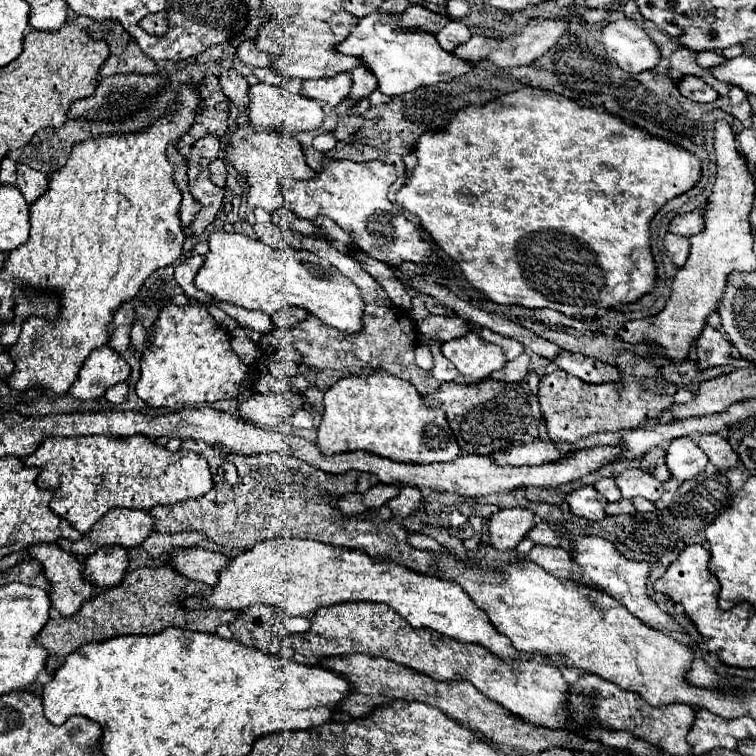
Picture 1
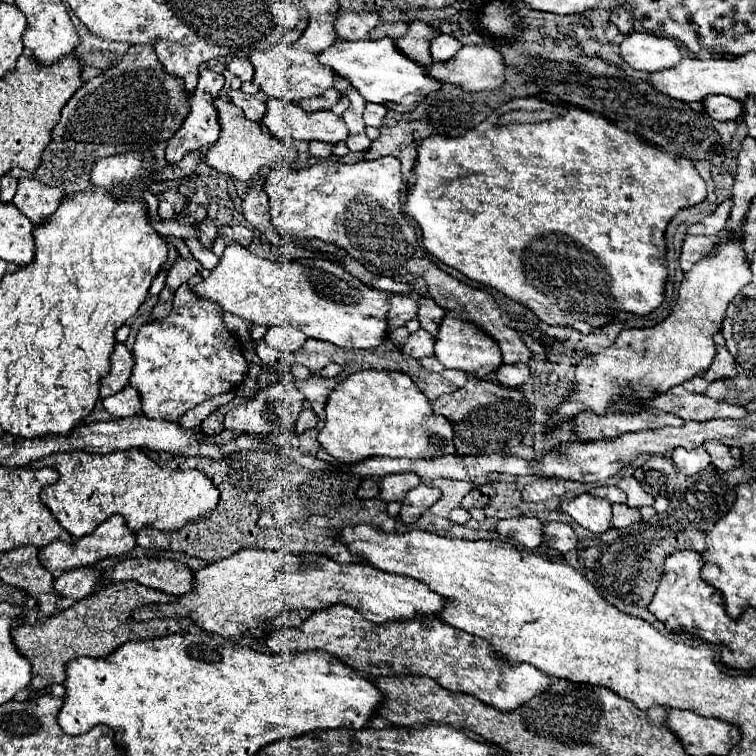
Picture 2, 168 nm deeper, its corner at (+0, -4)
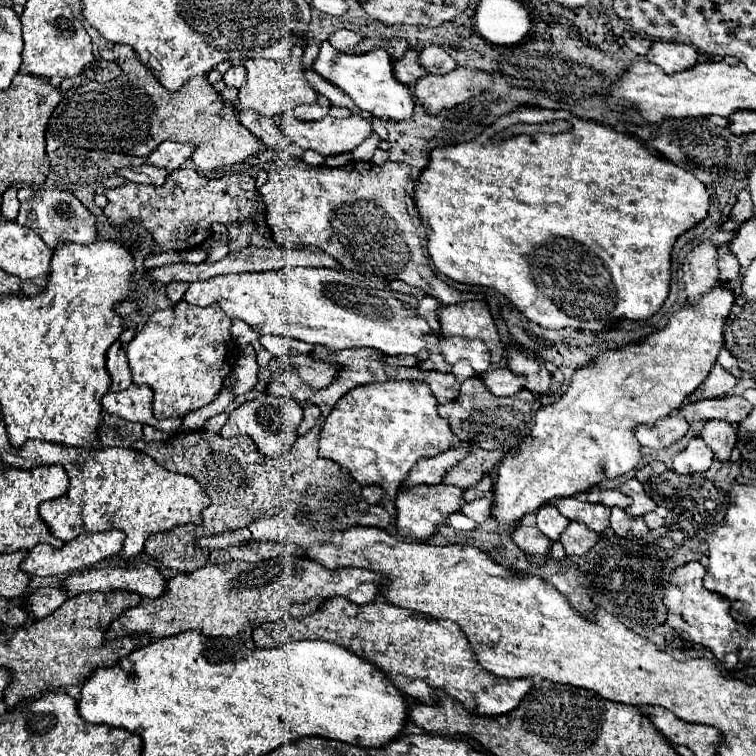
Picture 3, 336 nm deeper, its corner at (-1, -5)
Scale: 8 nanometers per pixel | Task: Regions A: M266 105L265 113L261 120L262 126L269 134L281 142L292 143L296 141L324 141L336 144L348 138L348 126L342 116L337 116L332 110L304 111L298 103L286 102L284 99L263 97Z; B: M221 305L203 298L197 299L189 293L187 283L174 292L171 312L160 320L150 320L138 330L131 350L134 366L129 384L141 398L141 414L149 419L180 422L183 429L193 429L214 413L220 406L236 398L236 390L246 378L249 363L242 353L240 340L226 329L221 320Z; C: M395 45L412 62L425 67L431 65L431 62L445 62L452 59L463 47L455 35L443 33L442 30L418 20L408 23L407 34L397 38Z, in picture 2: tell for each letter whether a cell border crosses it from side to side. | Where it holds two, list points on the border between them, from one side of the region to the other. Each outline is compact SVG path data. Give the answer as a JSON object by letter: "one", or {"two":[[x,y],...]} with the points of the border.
{"A":"one","B":{"two":[[235,390],[217,394],[193,406],[179,420]]},"C":{"two":[[442,33],[437,34],[429,43],[429,53],[432,61]]}}

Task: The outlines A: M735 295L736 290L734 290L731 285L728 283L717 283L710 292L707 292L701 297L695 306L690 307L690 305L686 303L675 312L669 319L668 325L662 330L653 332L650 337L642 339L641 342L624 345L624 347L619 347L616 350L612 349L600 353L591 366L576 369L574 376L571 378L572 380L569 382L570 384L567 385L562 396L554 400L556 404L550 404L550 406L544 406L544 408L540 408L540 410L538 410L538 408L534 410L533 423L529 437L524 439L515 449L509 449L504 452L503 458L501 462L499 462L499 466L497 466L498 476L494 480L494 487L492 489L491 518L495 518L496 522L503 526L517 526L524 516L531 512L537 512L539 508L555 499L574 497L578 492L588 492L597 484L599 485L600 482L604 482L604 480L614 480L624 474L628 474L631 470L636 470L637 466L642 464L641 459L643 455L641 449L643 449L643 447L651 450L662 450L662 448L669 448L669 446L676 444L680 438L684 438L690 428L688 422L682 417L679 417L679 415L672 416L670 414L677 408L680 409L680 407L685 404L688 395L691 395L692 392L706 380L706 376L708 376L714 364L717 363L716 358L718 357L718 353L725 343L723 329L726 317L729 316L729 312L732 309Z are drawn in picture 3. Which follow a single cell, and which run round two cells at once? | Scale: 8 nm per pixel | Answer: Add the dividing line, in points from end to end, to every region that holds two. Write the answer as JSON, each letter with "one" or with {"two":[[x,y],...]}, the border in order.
{"A":{"two":[[671,415],[660,419],[651,427],[642,424],[634,432],[637,441],[642,447]]}}

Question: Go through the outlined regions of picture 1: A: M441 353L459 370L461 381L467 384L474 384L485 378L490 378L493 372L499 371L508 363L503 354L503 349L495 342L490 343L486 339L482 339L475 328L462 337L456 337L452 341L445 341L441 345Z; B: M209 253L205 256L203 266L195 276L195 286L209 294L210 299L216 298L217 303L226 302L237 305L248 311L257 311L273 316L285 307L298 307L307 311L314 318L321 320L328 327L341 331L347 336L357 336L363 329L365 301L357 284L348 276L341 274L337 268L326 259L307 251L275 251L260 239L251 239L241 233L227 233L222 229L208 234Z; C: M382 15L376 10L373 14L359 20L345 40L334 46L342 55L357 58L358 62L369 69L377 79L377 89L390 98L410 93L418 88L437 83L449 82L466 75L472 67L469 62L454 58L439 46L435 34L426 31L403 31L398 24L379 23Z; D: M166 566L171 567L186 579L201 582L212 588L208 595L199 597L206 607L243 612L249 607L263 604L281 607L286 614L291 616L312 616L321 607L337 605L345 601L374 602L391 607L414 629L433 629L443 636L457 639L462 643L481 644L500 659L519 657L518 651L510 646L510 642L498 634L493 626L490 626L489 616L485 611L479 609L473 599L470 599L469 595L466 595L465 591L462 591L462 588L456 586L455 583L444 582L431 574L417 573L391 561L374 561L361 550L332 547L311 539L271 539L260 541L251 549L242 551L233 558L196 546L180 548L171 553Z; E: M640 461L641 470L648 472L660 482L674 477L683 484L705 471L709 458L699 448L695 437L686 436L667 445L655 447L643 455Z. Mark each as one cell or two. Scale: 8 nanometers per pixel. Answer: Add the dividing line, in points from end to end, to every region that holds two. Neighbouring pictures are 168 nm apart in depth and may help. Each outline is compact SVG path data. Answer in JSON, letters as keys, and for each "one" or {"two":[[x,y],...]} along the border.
{"A":"one","B":"one","C":"one","D":{"two":[[231,558],[217,573],[216,582],[212,587]]},"E":{"two":[[666,445],[665,464],[672,476]]}}

